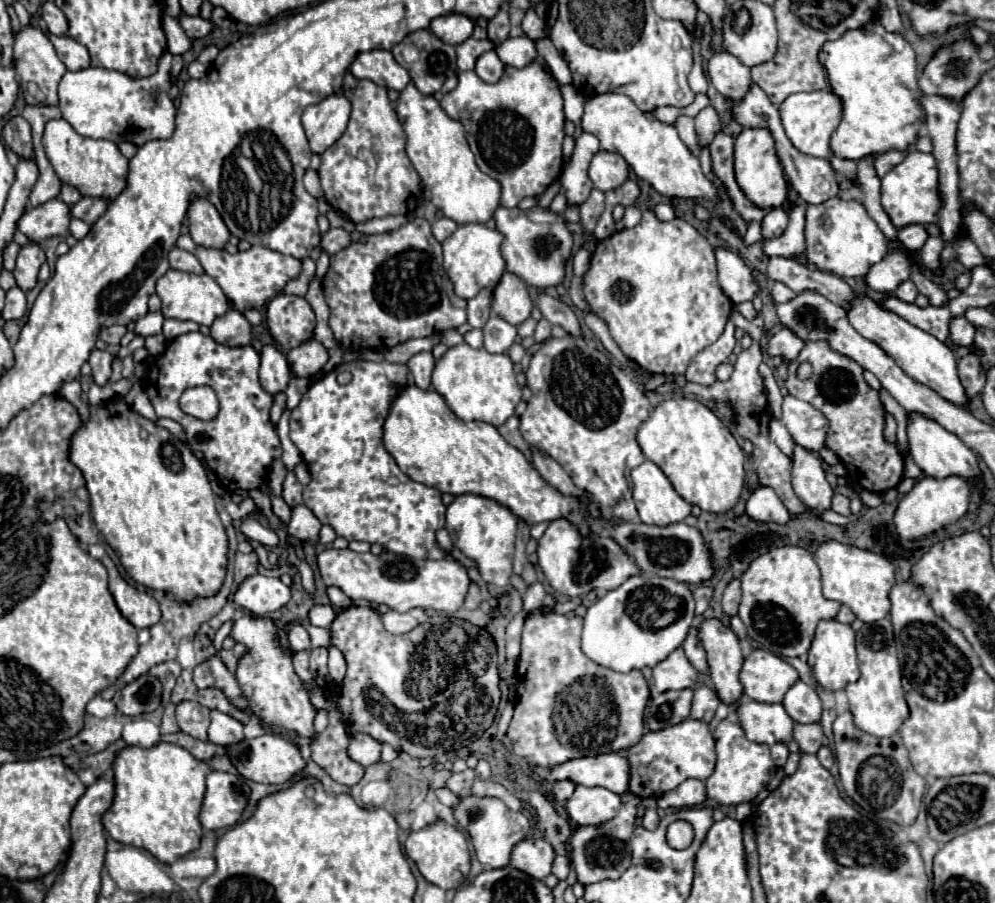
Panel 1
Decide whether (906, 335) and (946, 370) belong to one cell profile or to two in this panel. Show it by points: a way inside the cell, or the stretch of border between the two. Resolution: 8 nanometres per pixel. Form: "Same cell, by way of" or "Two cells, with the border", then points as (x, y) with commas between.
Same cell, by way of (928, 349)

